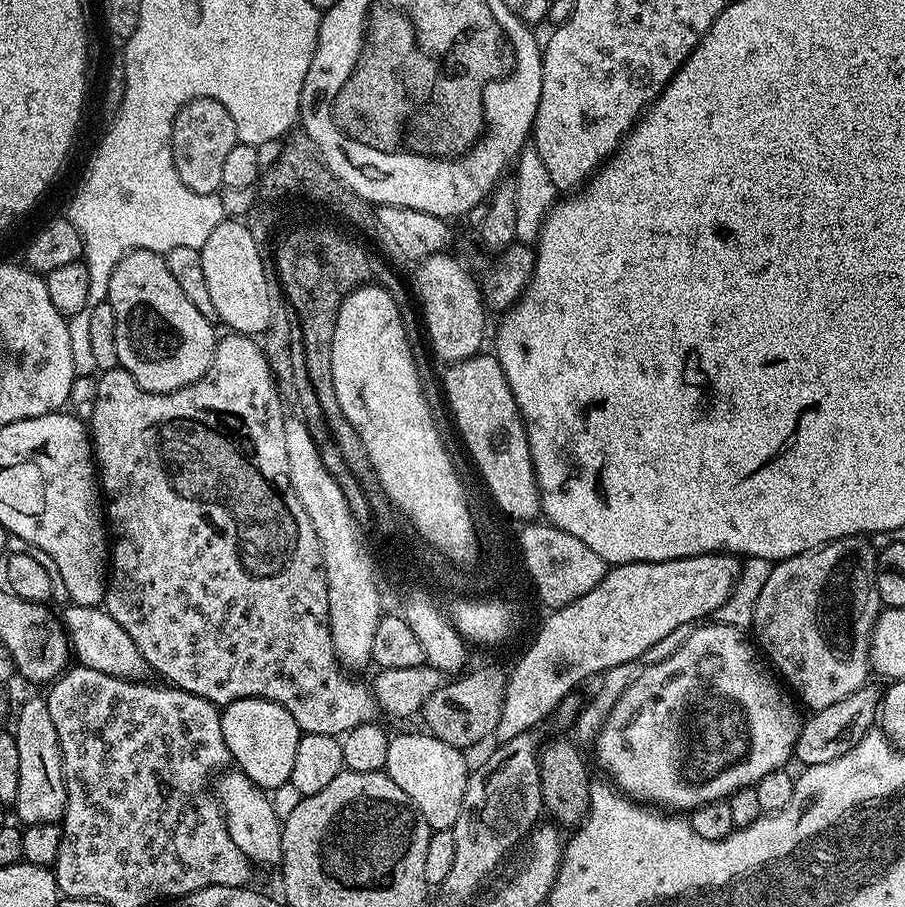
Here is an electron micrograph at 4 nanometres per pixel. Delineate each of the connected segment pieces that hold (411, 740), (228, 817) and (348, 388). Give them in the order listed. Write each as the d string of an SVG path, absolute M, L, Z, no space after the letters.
M404 732L389 739L386 771L394 782L398 782L402 794L406 794L422 818L426 818L428 825L435 831L447 832L458 822L458 810L462 810L462 794L466 794L470 764L464 761L465 753L461 749L442 742L436 736L420 732Z
M224 770L215 777L214 795L220 802L220 811L234 838L234 846L242 850L244 857L253 865L275 869L282 858L280 845L281 820L276 816L269 793L260 788L239 770Z
M362 284L342 302L338 310L338 322L334 326L332 365L338 406L342 406L342 414L346 414L350 426L354 426L358 432L369 458L369 466L393 507L402 513L404 520L406 518L412 523L421 541L436 547L457 566L470 563L476 551L481 551L482 544L478 539L478 528L474 523L466 484L464 480L460 481L456 464L436 429L434 411L422 396L418 370L415 369L412 357L410 333L404 329L400 305L379 284Z

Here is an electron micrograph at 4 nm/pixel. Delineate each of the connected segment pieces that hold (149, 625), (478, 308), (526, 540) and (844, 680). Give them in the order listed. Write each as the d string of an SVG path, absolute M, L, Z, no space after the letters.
M239 334L224 335L219 337L216 349L214 350L214 358L210 362L206 374L202 374L202 378L198 378L198 382L194 382L190 386L179 388L173 392L158 394L157 392L142 390L138 386L138 382L134 382L134 378L130 378L127 370L121 367L99 373L98 378L100 378L100 381L96 384L96 397L92 400L90 439L94 449L94 459L98 469L98 479L102 489L102 496L106 501L106 524L110 529L111 535L114 537L114 543L110 548L108 589L104 595L102 607L105 612L110 614L110 618L114 618L114 622L118 622L118 626L122 626L122 630L126 630L126 634L130 634L130 642L134 642L134 646L138 646L138 654L142 654L142 658L146 658L149 669L151 669L153 673L157 672L157 674L161 676L157 677L159 677L161 681L167 682L171 687L180 688L182 691L194 694L198 698L206 698L211 704L217 706L227 706L233 704L236 700L245 700L251 696L256 696L259 700L269 700L285 708L290 714L290 718L294 718L294 722L298 722L301 733L313 732L314 734L330 734L331 736L340 738L343 737L344 733L354 730L354 726L373 723L373 721L381 715L380 706L376 702L376 695L372 692L371 687L369 687L365 681L363 684L360 680L351 680L351 678L348 677L351 675L345 671L340 661L336 658L334 642L330 634L330 622L328 621L326 570L324 569L322 554L320 553L318 534L314 534L314 526L310 526L310 518L306 514L306 510L302 510L302 502L298 502L298 494L294 494L294 486L290 486L290 474L288 473L288 463L286 462L286 430L284 429L286 408L282 403L282 393L280 389L276 387L276 382L272 375L272 368L268 365L267 358L264 357L261 345L257 343L253 337L241 336Z
M448 255L428 256L419 261L416 292L420 295L422 328L428 331L427 343L435 359L457 362L477 355L483 349L480 347L484 344L486 301L482 295L481 285L476 285L475 278L454 257Z
M528 522L521 528L520 556L545 609L555 610L582 598L582 594L590 594L608 573L609 565L574 534L566 534L566 530L558 530L547 522Z
M847 536L773 563L766 584L758 594L751 635L767 663L779 673L788 688L792 687L800 695L808 710L834 706L834 702L854 694L869 683L872 629L876 627L882 605L876 585L878 548L868 540L871 539L864 536Z

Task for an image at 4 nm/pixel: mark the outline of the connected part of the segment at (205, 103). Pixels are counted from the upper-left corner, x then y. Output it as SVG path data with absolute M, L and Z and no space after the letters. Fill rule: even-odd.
M198 98L182 105L172 123L170 163L176 171L177 181L184 184L191 194L217 195L224 188L222 182L222 165L224 159L234 150L238 143L234 118L222 102L210 98Z

